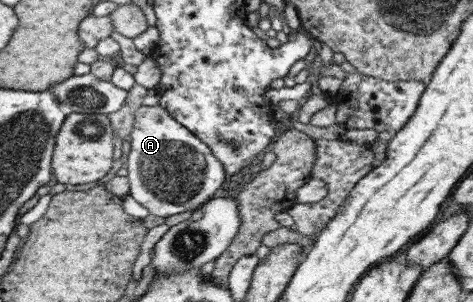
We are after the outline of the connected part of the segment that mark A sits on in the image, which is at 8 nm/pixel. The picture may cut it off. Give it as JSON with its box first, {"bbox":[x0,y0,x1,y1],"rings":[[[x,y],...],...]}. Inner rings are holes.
{"bbox":[124,104,227,219],"rings":[[[158,104],[141,105],[135,109],[133,128],[129,137],[130,151],[124,163],[127,171],[128,194],[153,216],[165,219],[179,213],[193,212],[211,200],[214,192],[221,188],[224,181],[227,181],[222,164],[210,153],[209,147],[184,126],[173,120],[169,113]]]}

